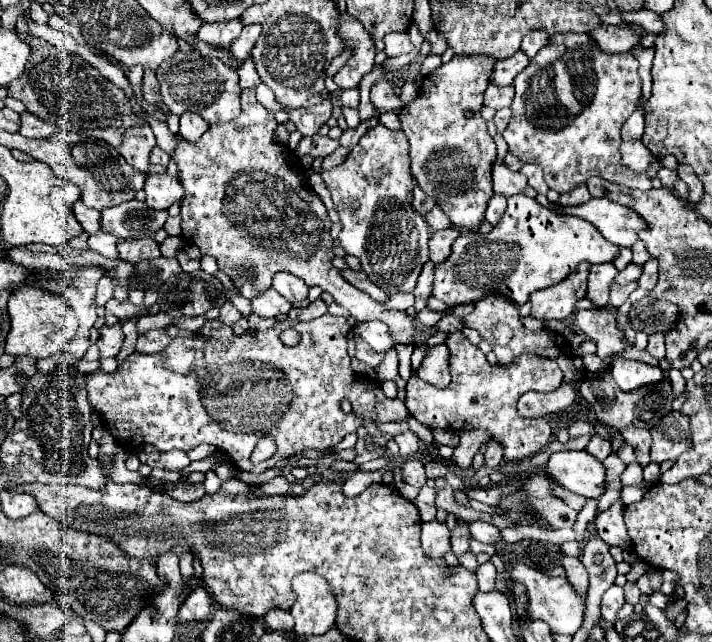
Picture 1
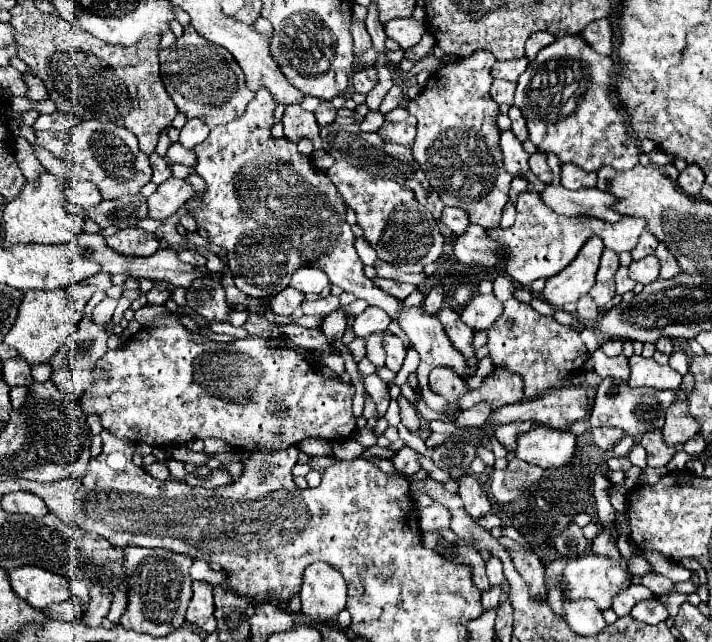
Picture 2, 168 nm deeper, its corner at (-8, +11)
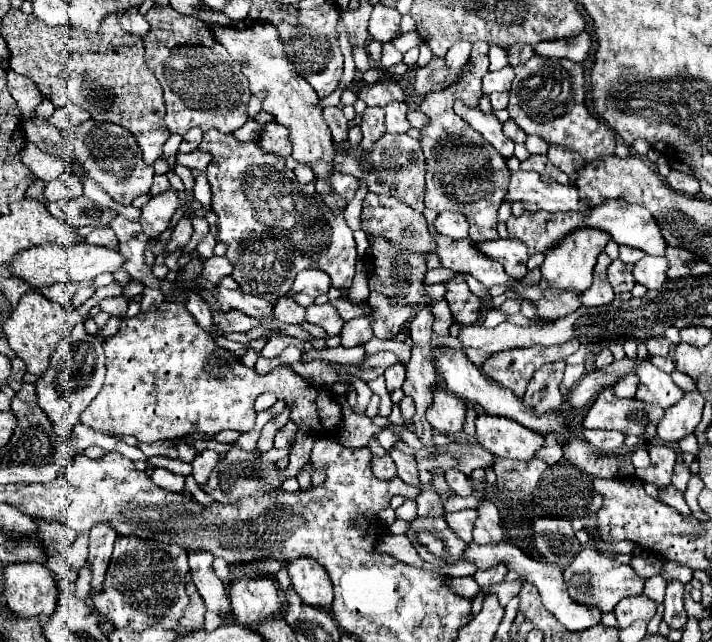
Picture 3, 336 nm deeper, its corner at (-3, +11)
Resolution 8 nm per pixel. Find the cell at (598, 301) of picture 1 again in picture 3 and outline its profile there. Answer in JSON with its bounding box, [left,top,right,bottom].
[579,253,615,307]

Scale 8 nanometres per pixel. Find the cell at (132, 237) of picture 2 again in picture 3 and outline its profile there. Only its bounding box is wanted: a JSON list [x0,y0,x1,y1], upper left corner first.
[85,227,119,249]

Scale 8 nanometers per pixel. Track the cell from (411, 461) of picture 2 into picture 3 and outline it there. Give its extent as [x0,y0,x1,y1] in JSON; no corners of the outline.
[371,455,397,479]

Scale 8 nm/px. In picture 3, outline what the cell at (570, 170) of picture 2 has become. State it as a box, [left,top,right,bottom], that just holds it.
[547,145,585,181]

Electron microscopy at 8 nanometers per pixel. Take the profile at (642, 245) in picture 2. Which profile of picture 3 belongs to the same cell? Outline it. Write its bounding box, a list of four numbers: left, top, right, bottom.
[619,245,645,263]

